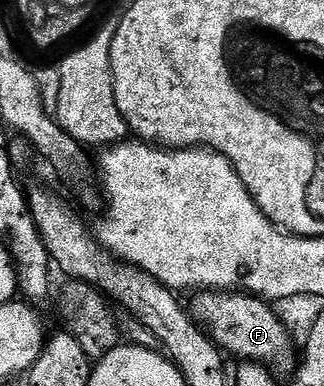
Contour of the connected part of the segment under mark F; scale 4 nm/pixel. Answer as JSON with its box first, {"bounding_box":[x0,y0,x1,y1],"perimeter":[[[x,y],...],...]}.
{"bounding_box":[189,290,292,366],"perimeter":[[[203,290],[195,298],[189,304],[190,311],[224,353],[232,352],[239,356],[240,361],[255,361],[261,365],[274,366],[290,350],[292,337],[268,301],[239,290]]]}

